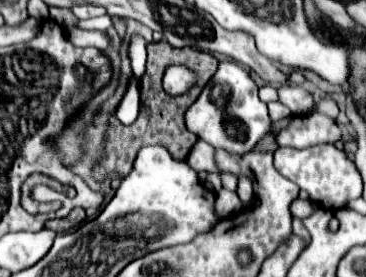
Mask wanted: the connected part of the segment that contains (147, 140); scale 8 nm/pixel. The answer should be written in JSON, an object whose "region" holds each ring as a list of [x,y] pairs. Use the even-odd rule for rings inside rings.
{"region":[[[161,40],[161,42],[151,42],[147,46],[147,68],[145,68],[145,74],[141,78],[141,112],[139,112],[139,118],[135,120],[135,124],[127,126],[127,128],[119,128],[119,120],[113,120],[113,114],[109,116],[109,126],[107,126],[107,132],[105,132],[105,142],[103,142],[103,158],[99,160],[97,168],[93,170],[93,178],[97,182],[103,182],[109,174],[119,174],[119,176],[127,176],[131,166],[133,166],[133,160],[139,152],[139,148],[147,146],[147,144],[159,144],[163,148],[169,150],[169,154],[175,158],[175,160],[187,160],[193,144],[197,142],[195,134],[191,134],[187,128],[185,128],[185,112],[187,108],[197,100],[197,96],[201,94],[203,86],[209,82],[209,78],[215,74],[217,70],[217,58],[213,58],[211,54],[207,52],[201,52],[201,50],[195,50],[195,48],[173,48],[169,42]],[[171,64],[181,64],[189,70],[195,72],[197,80],[195,80],[195,86],[189,88],[185,94],[179,94],[179,96],[169,96],[165,90],[163,90],[163,74],[167,70],[167,66]]]}

